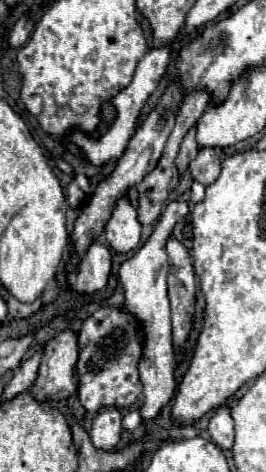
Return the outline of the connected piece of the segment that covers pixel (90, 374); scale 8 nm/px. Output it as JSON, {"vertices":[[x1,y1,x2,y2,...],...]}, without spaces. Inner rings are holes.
{"vertices":[[101,307,85,319,79,331,79,401,87,411,99,411,101,407,131,407,139,393,141,381,137,363,141,359,141,327,137,319,115,307]]}

